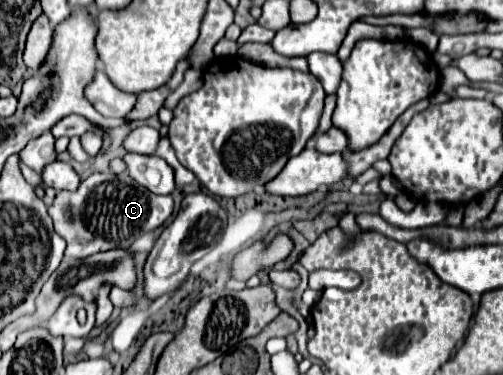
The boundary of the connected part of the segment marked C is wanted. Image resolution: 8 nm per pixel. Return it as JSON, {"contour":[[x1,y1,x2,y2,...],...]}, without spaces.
{"contour":[[92,172,74,192,58,190,54,202,48,206,54,230,66,240,66,256,70,258,86,258,112,248,128,248,138,234,160,228,172,216,172,210,172,196,152,194,138,186,128,174,116,176,112,172]]}

